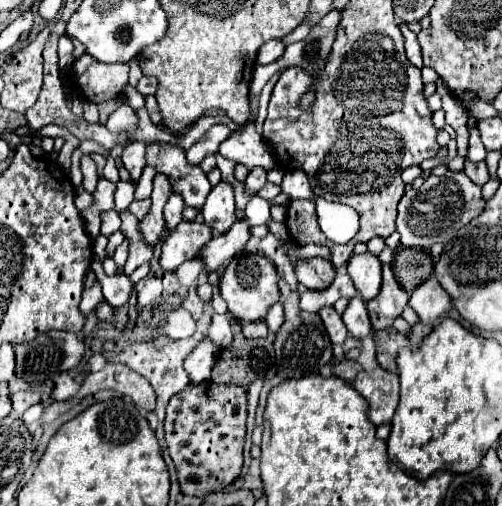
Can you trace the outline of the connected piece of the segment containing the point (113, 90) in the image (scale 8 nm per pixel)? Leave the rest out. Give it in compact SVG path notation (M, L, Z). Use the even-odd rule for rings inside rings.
M83 53L73 61L73 79L83 91L83 95L93 101L109 101L117 99L123 93L129 75L129 63L99 63L89 53Z

